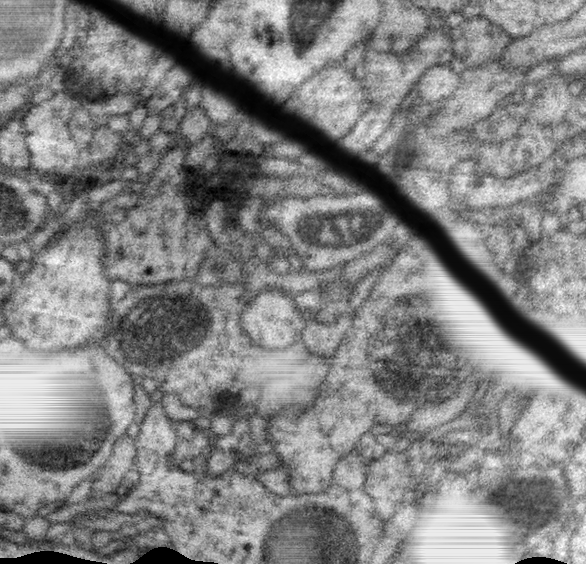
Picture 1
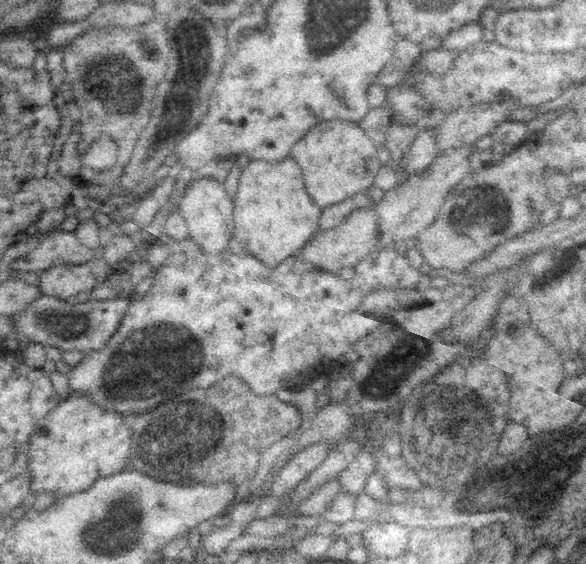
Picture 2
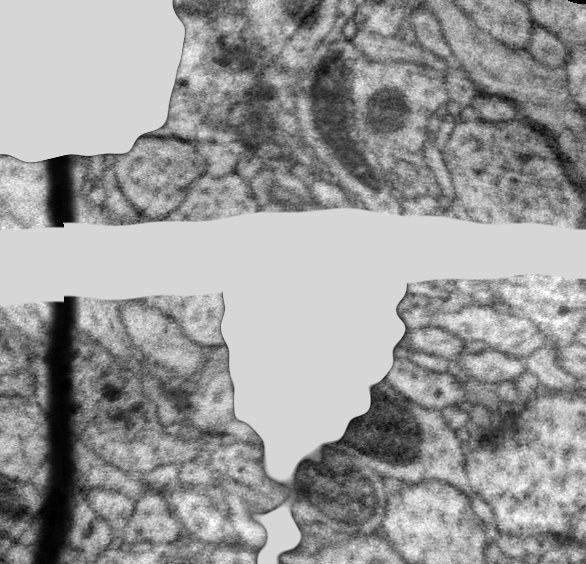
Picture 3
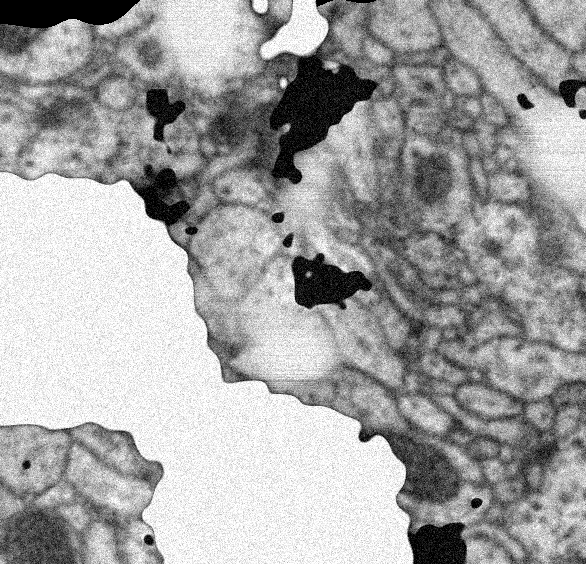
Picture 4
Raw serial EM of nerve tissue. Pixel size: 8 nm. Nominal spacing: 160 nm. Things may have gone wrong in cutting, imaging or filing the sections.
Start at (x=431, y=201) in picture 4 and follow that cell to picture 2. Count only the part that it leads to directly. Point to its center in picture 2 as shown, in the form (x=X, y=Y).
(x=114, y=72)

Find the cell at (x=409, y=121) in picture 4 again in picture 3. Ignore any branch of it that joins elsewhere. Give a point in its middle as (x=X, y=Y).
(x=380, y=49)

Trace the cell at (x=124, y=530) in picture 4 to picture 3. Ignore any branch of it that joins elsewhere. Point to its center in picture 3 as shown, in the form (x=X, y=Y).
(x=118, y=511)

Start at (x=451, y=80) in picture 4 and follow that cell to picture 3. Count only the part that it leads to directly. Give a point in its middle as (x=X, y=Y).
(x=427, y=31)

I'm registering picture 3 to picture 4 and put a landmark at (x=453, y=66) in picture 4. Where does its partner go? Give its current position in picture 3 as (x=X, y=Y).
(x=398, y=11)

